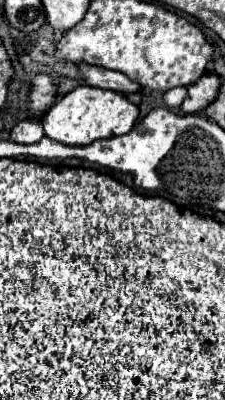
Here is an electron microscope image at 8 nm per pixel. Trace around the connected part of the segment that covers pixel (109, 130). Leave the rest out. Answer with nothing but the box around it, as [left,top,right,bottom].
[42,86,138,146]

